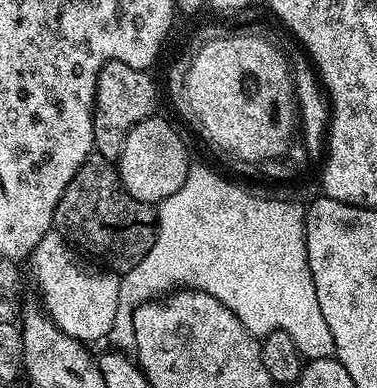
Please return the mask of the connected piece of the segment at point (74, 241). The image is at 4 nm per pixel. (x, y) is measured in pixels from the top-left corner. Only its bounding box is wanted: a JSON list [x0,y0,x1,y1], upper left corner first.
[53,153,158,273]

